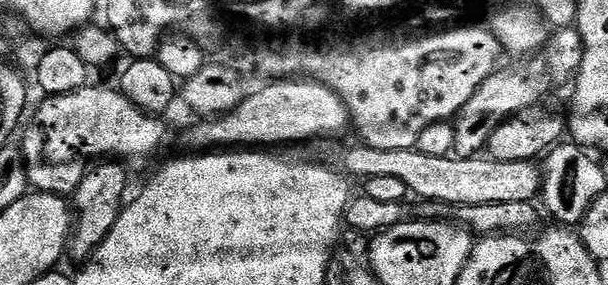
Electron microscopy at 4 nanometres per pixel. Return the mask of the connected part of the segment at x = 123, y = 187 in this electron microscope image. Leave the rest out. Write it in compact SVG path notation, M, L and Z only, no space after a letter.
M107 159L102 163L86 170L79 184L79 188L73 194L73 205L77 212L73 217L73 232L67 240L66 256L72 257L76 263L87 261L101 247L105 235L113 231L113 223L117 223L119 212L125 204L123 196L127 193L127 173L122 164L115 159Z

